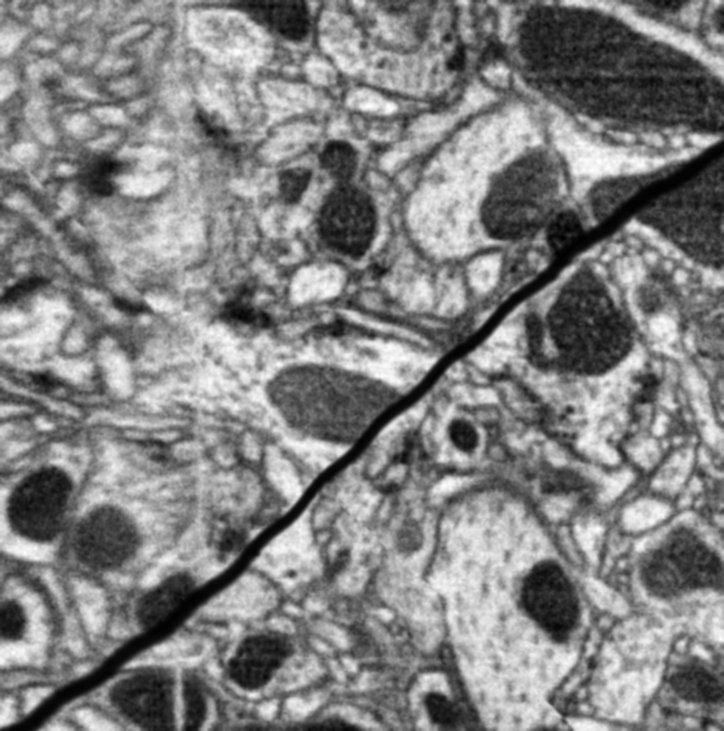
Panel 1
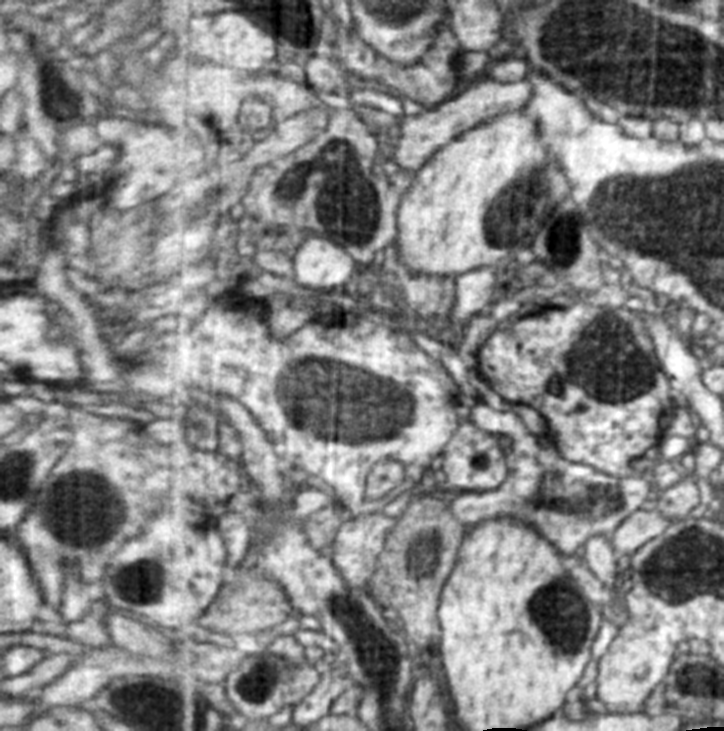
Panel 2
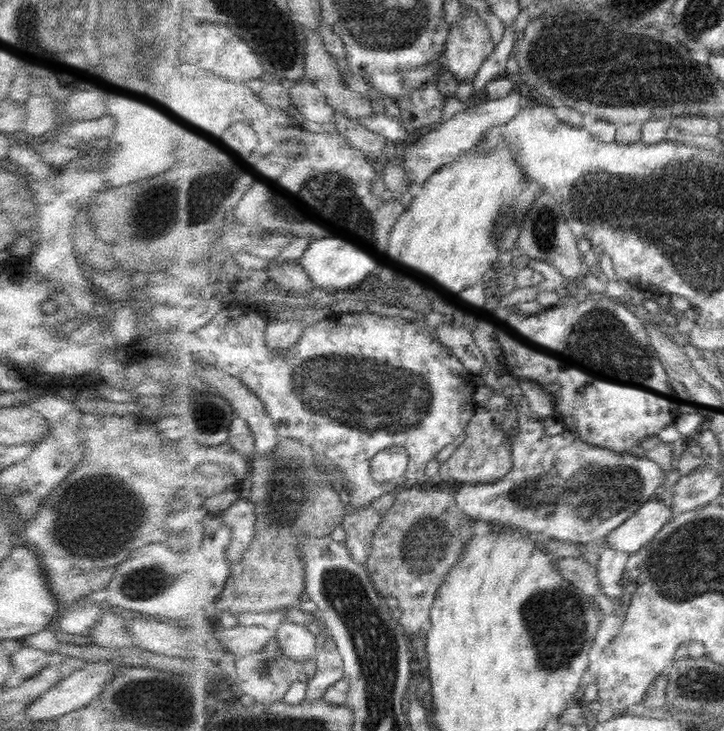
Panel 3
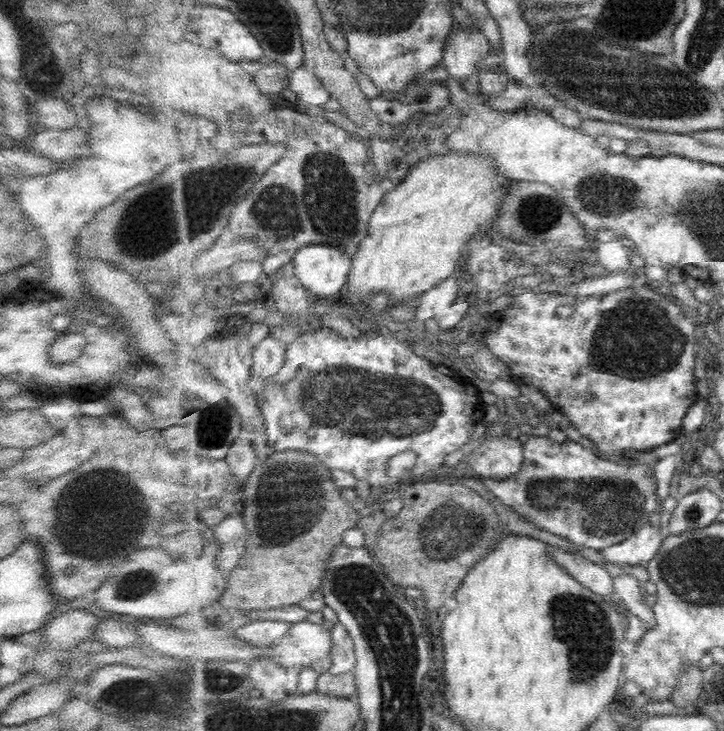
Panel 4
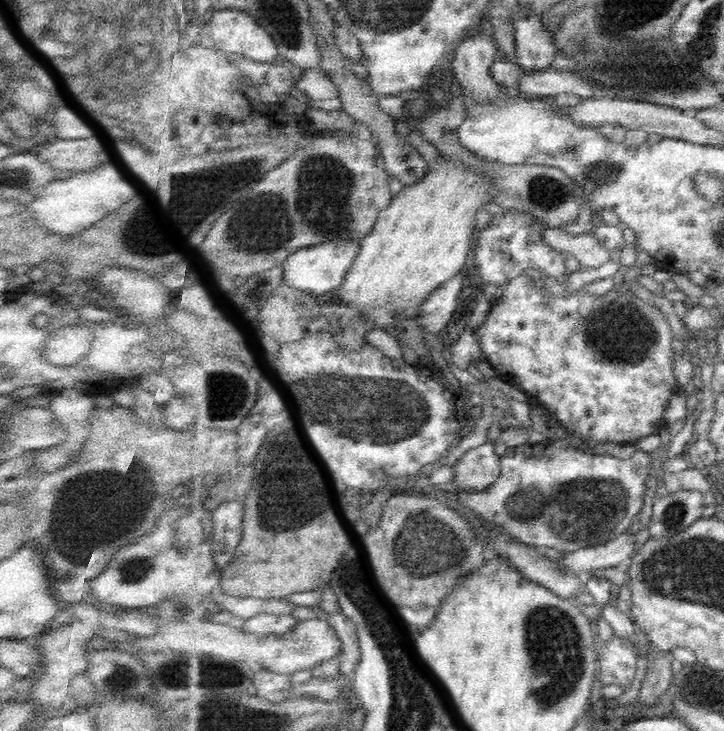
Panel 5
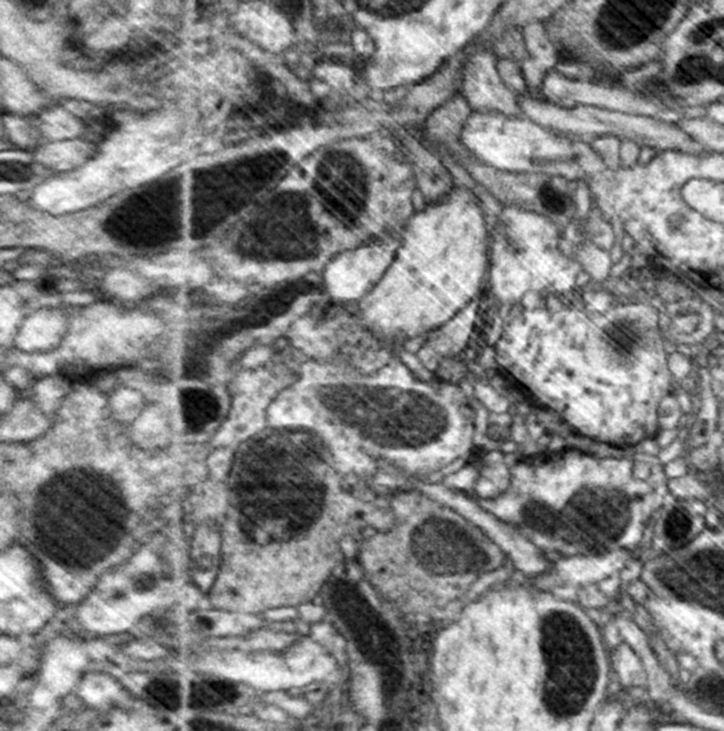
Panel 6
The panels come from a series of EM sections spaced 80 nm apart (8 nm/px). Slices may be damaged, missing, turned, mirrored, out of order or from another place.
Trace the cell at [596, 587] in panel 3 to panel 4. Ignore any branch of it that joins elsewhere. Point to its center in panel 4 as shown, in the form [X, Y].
[593, 576]

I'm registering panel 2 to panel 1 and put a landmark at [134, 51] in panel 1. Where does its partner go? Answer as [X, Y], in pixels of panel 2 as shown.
[140, 64]

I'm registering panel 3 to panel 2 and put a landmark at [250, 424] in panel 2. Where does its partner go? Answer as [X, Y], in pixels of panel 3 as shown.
[259, 413]

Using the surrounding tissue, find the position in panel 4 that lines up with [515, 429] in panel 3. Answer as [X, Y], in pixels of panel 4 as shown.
[521, 432]

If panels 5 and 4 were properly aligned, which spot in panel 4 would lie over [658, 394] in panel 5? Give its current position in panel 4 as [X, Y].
[675, 401]

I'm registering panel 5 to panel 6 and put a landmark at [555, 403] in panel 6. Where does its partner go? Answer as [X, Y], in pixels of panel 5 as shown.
[548, 395]

